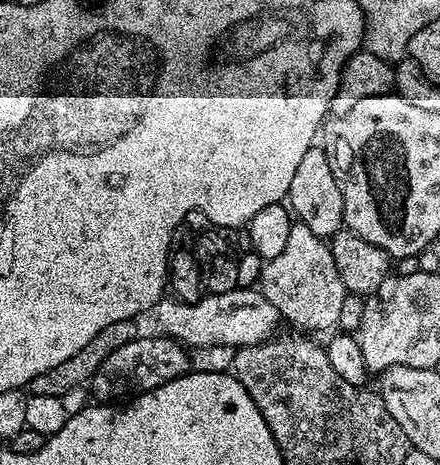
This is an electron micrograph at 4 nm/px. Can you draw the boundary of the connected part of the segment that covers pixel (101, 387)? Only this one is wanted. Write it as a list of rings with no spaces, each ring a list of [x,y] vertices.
[[[143,334],[138,340],[125,342],[125,346],[117,346],[117,350],[113,350],[113,354],[109,354],[105,362],[101,362],[89,381],[89,389],[91,388],[96,401],[119,402],[124,398],[134,398],[141,392],[157,390],[165,386],[165,382],[173,382],[191,371],[191,357],[184,345],[169,336],[154,335]]]

